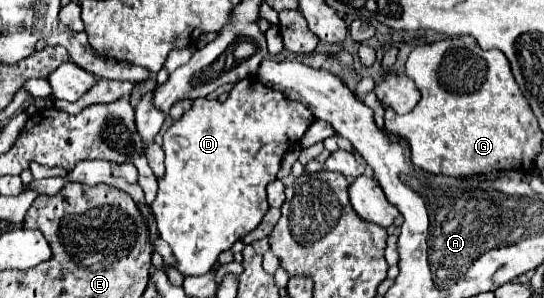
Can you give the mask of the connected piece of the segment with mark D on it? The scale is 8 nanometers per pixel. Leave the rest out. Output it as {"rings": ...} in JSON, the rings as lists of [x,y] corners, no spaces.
{"rings":[[[254,77],[238,81],[224,103],[196,99],[192,109],[186,111],[180,121],[174,121],[164,133],[162,147],[166,153],[166,173],[158,179],[158,197],[150,207],[156,215],[160,237],[172,247],[176,271],[184,277],[208,273],[216,265],[220,253],[228,251],[242,235],[260,225],[270,207],[266,201],[266,185],[276,179],[282,157],[292,145],[292,139],[300,141],[312,121],[314,115],[302,103],[264,87]]]}

